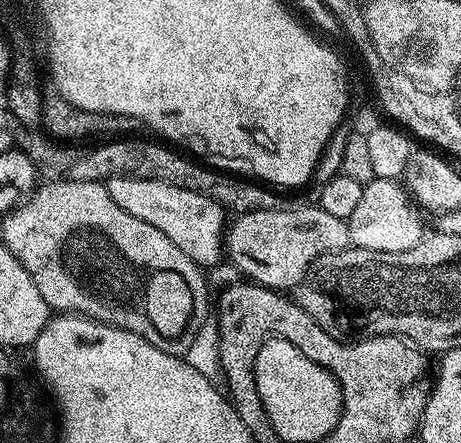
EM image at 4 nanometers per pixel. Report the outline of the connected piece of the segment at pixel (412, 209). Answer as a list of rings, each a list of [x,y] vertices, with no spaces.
[[[376,177],[364,185],[361,201],[346,222],[349,243],[353,247],[384,253],[400,253],[412,249],[426,232],[420,215],[419,205],[412,201],[408,190],[397,179]]]

